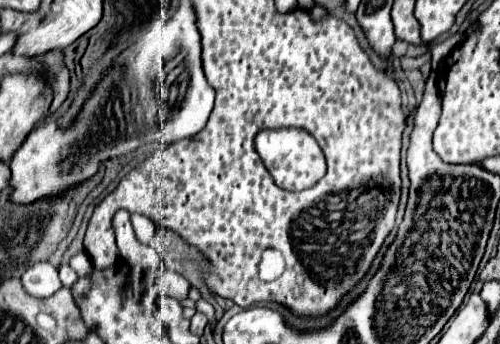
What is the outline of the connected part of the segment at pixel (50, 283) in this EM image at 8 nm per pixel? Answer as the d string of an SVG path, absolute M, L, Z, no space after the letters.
M47 261L31 265L31 269L25 271L21 283L23 283L25 291L37 299L47 299L47 297L55 295L59 291L59 287L63 287L59 281L57 269Z

